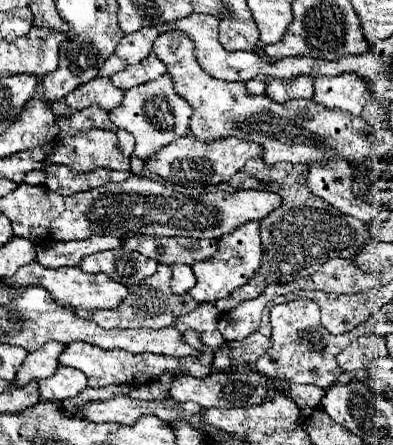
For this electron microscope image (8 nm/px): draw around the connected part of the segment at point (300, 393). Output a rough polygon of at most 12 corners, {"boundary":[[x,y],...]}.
{"boundary":[[284,383],[298,407],[318,407],[326,389],[318,385]]}

